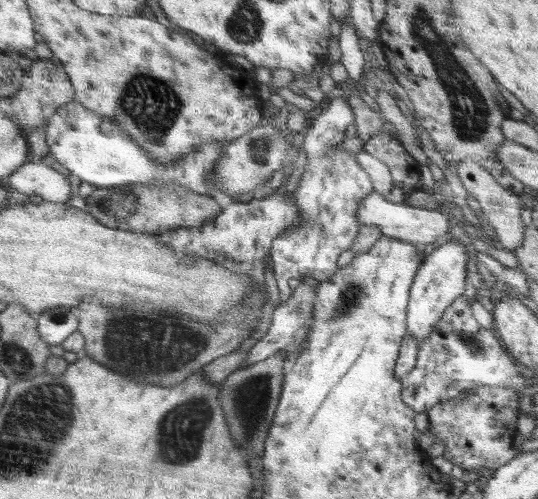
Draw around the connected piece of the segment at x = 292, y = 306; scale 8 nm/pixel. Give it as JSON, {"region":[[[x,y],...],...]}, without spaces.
{"region":[[[304,276],[293,294],[272,312],[272,324],[265,336],[248,351],[240,369],[262,362],[274,354],[292,346],[297,336],[313,314],[313,286],[319,285],[312,276]]]}

